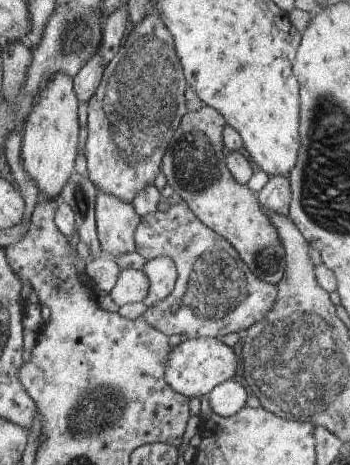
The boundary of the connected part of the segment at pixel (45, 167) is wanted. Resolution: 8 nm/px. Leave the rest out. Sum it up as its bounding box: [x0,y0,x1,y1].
[22,72,80,198]

